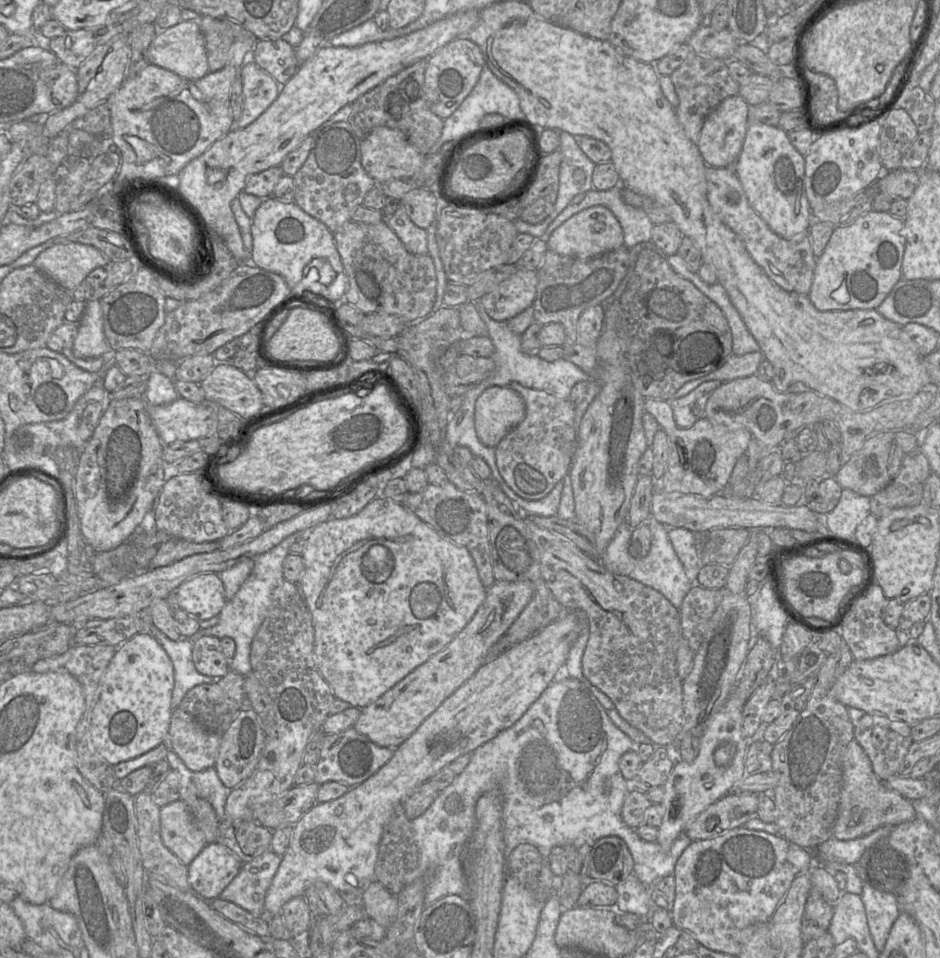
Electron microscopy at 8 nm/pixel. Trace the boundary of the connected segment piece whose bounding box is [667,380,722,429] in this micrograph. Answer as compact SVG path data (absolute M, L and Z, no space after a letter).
M719 380L704 382L686 396L667 401L673 411L676 425L680 429L688 429L698 420L705 418L706 403L721 384Z

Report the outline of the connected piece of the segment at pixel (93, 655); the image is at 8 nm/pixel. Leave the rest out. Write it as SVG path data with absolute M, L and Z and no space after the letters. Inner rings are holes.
M107 644L74 645L63 654L37 661L31 671L70 673L80 683L88 708L116 649Z

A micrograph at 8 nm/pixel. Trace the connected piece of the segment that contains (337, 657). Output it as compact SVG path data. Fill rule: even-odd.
M375 498L352 517L329 518L316 525L308 532L301 556L304 571L297 584L312 616L316 667L330 685L335 698L359 709L376 701L433 655L442 651L472 620L486 598L487 589L479 578L478 570L469 551L465 547L458 546L443 538L401 503L396 503L388 498Z

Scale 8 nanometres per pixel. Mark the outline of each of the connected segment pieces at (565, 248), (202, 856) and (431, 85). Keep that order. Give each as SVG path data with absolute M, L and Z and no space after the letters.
M598 205L587 208L563 222L547 241L548 249L561 256L593 258L624 246L624 234L615 215Z
M207 844L188 866L191 890L206 901L220 896L241 870L243 862L223 844Z
M458 37L432 54L424 74L424 94L430 110L444 120L452 115L478 82L484 64L480 48L468 37Z

